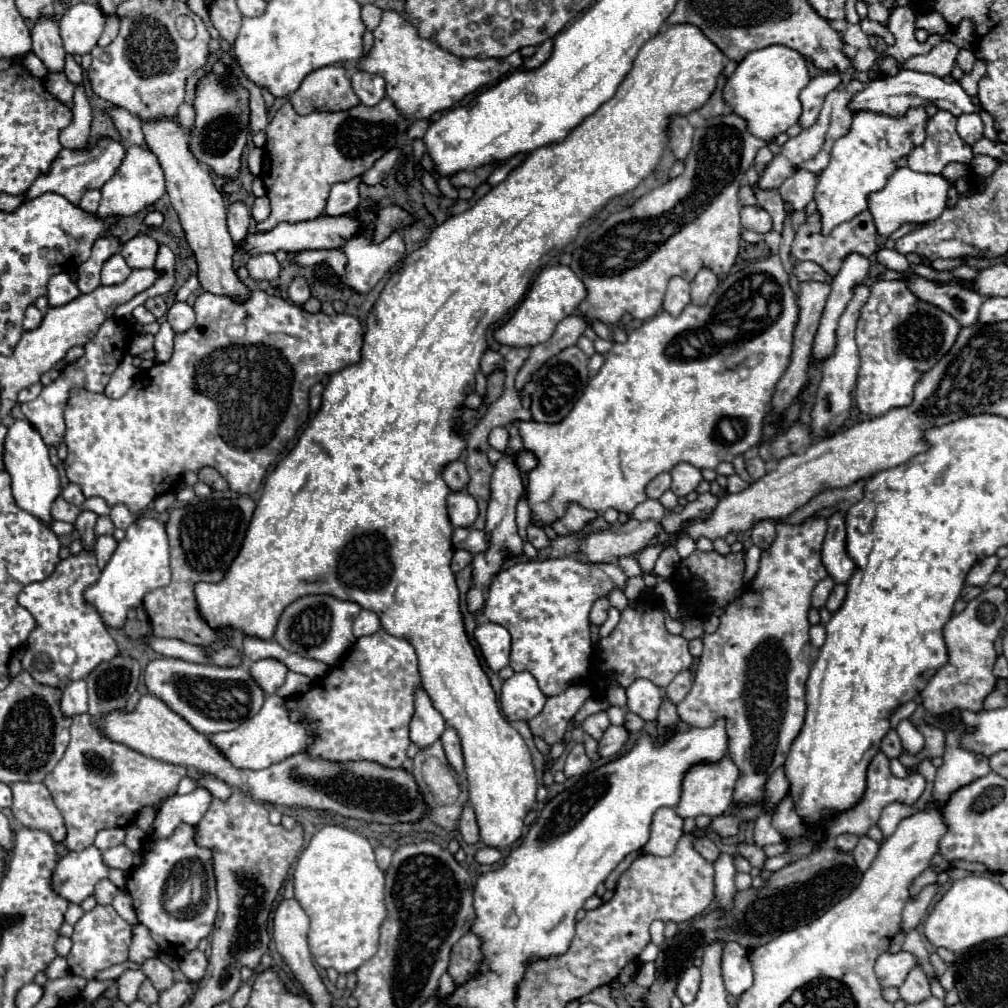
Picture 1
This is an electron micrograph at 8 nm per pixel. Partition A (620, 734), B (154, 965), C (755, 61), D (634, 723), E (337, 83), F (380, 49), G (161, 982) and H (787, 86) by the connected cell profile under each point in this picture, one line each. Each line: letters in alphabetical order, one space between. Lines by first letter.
A
B G
C H
D
E
F

